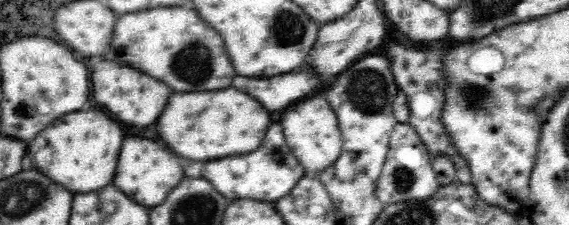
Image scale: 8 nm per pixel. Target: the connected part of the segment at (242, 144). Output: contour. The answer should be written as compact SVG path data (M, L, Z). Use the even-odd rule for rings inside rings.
M229 87L221 91L173 95L171 103L167 103L163 115L159 117L157 131L161 141L177 155L195 161L209 161L221 159L223 155L243 155L255 151L263 143L269 125L271 115L259 101L239 89Z

